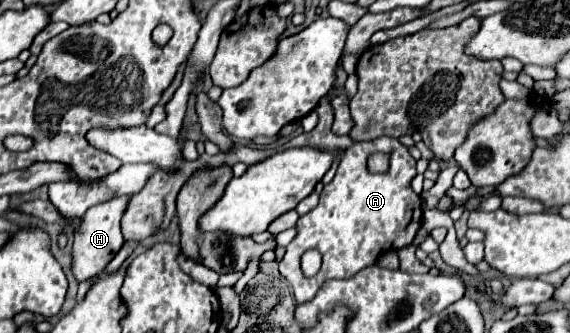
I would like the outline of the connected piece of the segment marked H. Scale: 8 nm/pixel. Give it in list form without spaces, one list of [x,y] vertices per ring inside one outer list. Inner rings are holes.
[[[117,196],[107,202],[101,202],[93,208],[89,208],[83,216],[79,232],[75,232],[75,244],[73,244],[73,274],[79,282],[99,274],[109,260],[121,250],[123,246],[123,234],[121,234],[121,218],[129,204],[131,196]]]

